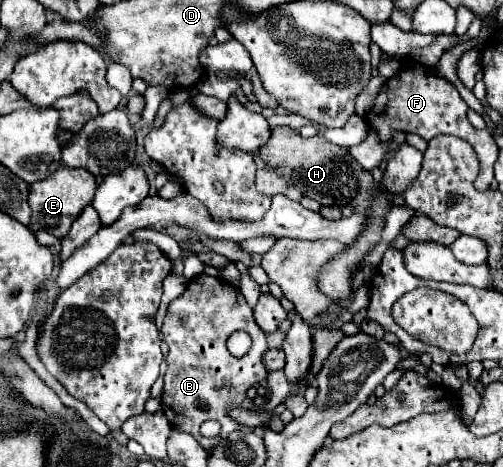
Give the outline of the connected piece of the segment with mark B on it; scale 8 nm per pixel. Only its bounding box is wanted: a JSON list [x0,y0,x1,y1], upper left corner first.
[161,273,267,451]

